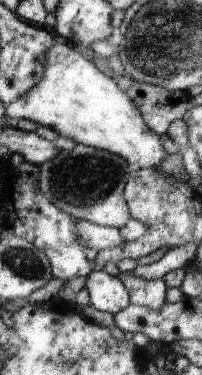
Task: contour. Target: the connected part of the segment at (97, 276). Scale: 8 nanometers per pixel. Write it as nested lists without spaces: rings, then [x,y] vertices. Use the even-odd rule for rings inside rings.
[[[94,269],[87,276],[84,288],[89,293],[90,305],[99,311],[111,313],[111,315],[119,313],[119,311],[124,310],[131,303],[131,292],[124,286],[124,283],[111,274],[107,275],[104,270]]]

